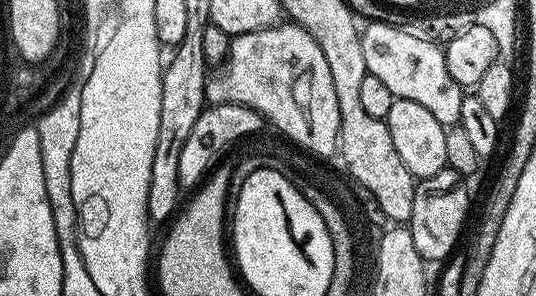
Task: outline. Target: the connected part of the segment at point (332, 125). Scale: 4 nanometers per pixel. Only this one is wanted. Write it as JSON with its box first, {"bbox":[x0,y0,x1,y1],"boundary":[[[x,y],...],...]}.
{"bbox":[206,23,341,159],"boundary":[[[280,23],[271,29],[232,36],[229,42],[227,73],[208,76],[206,100],[211,105],[244,105],[262,116],[267,114],[267,107],[295,107],[297,135],[299,129],[305,131],[303,125],[319,129],[319,149],[314,156],[327,159],[331,152],[334,154],[341,127],[337,94],[325,55],[309,31],[294,23]]]}

